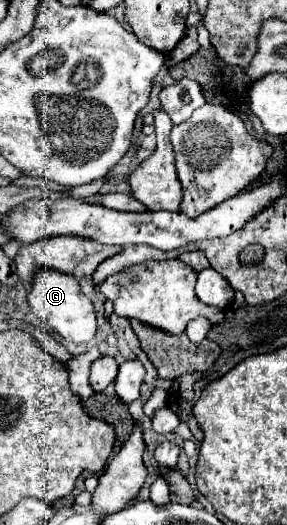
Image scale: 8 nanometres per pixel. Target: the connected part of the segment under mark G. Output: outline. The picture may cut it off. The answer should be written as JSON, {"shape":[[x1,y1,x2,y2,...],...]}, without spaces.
{"shape":[[40,270,28,290,28,306,30,310,46,320,62,338,68,342,90,342,96,334,96,316,92,302,82,294,80,284,70,274,60,274,56,270]]}

